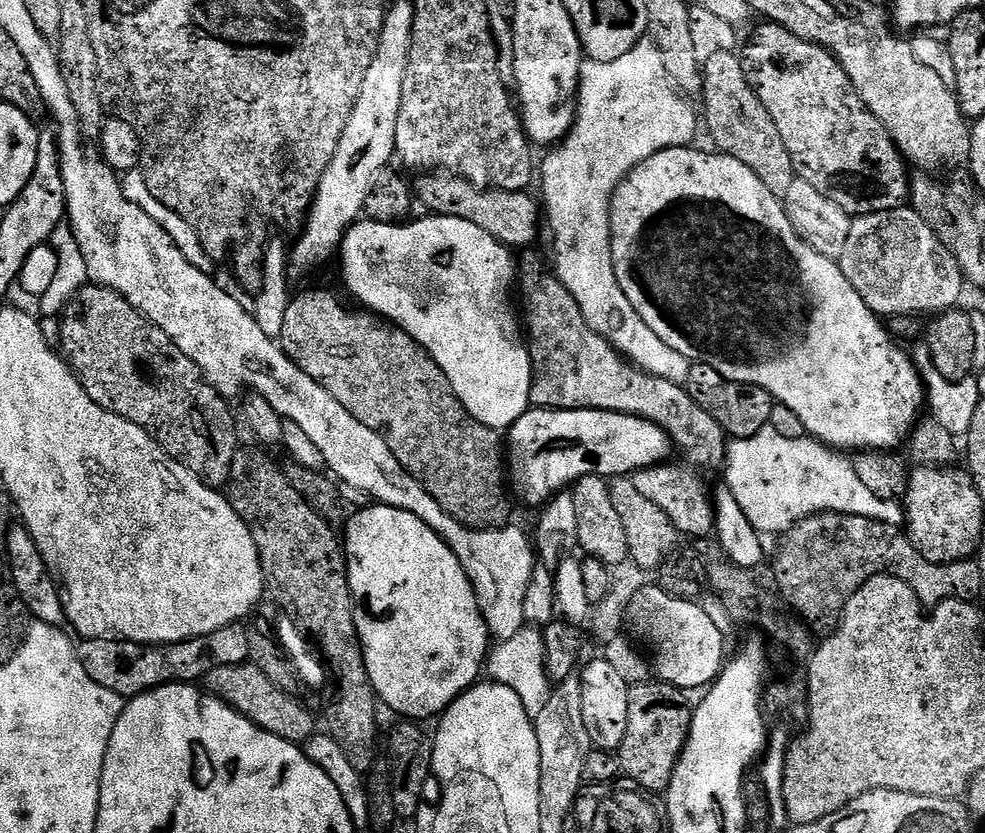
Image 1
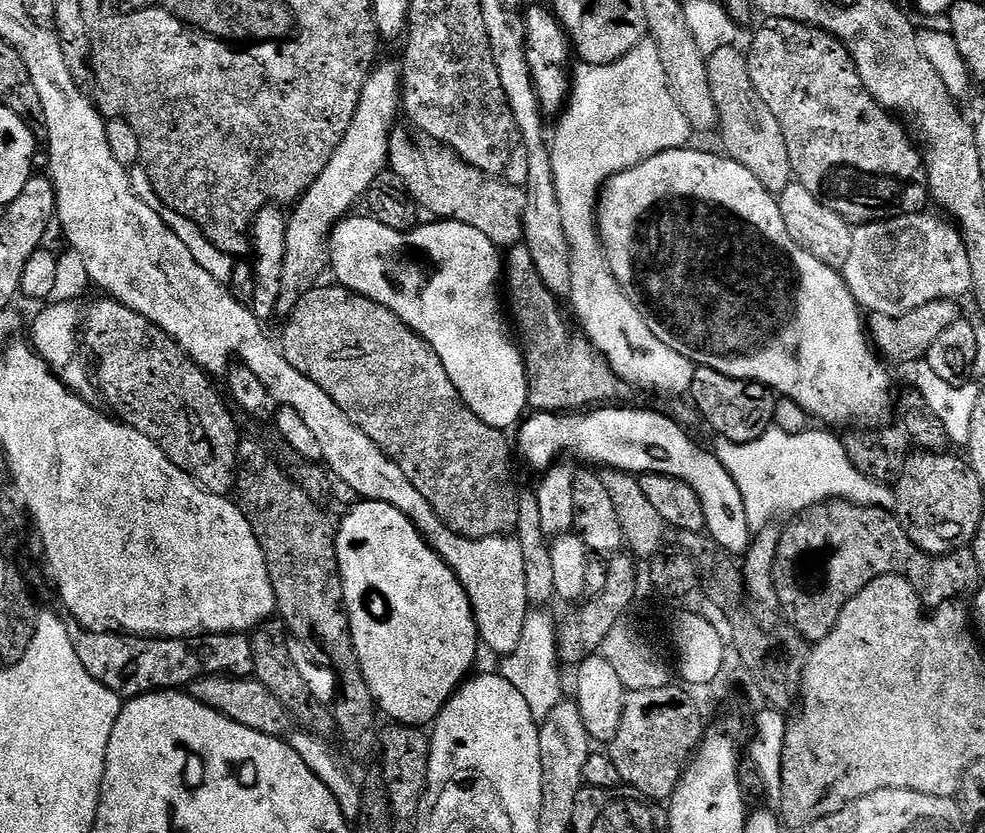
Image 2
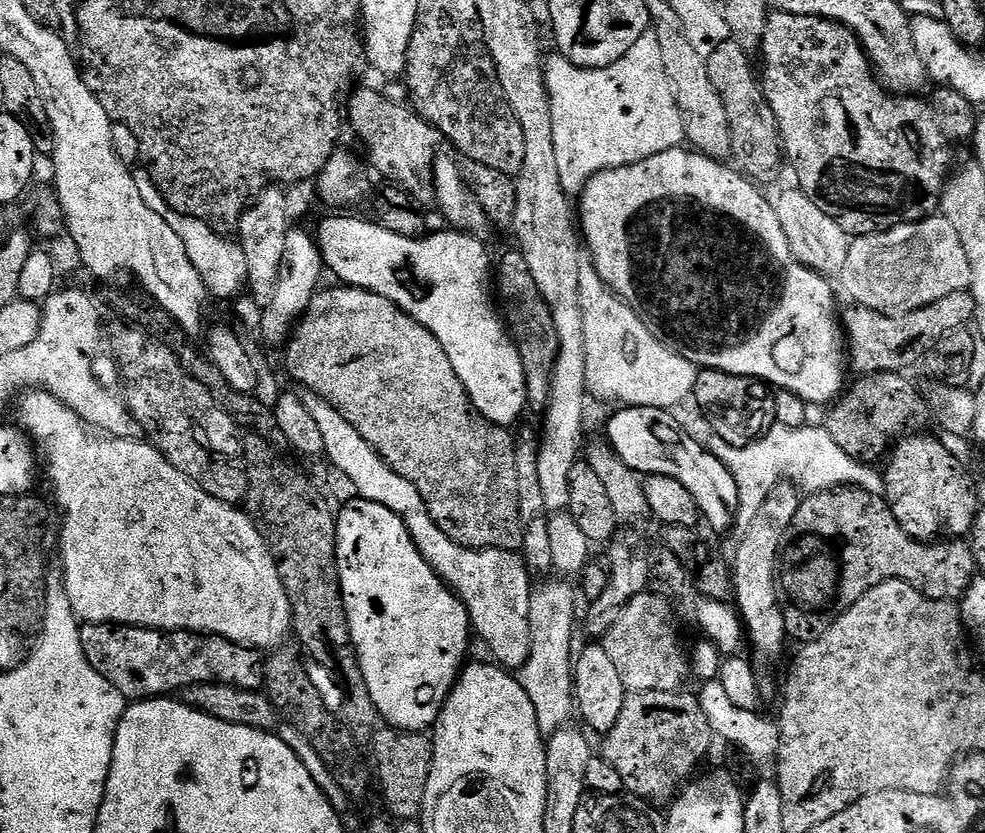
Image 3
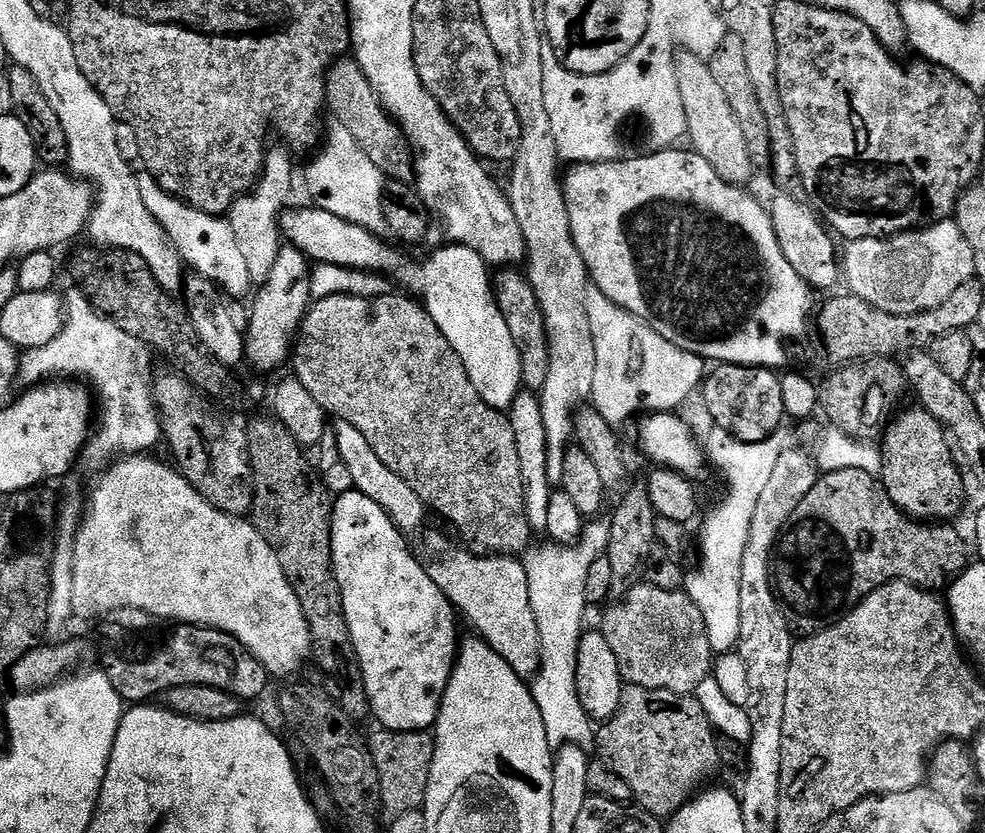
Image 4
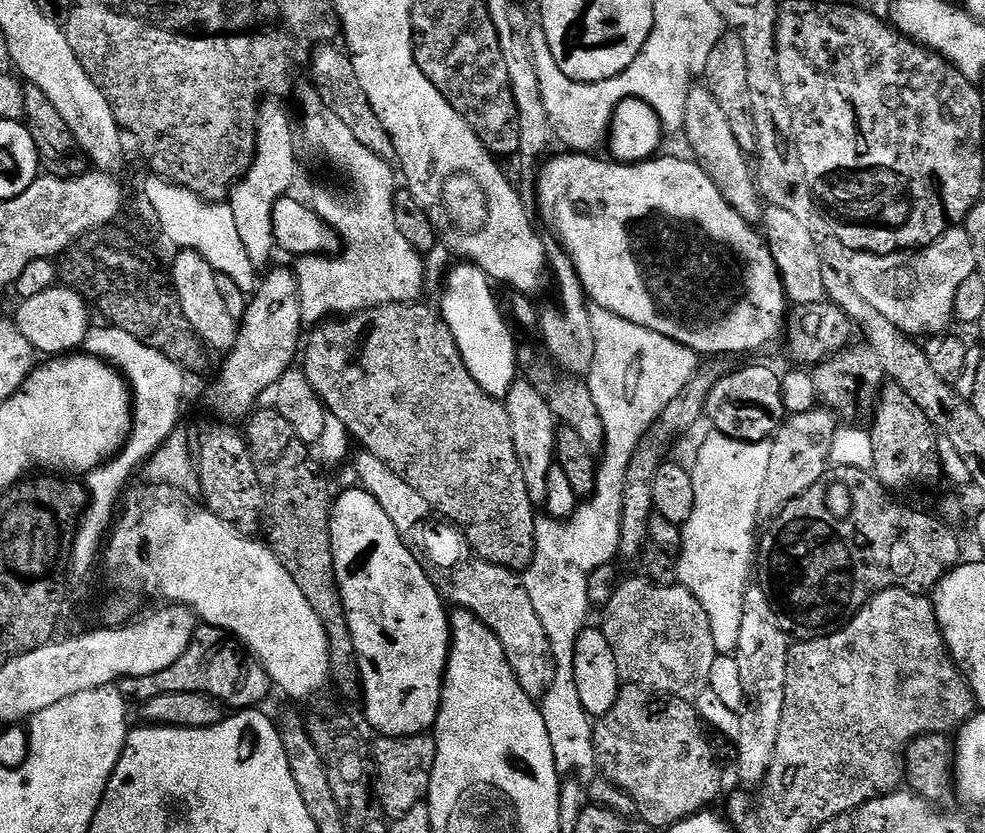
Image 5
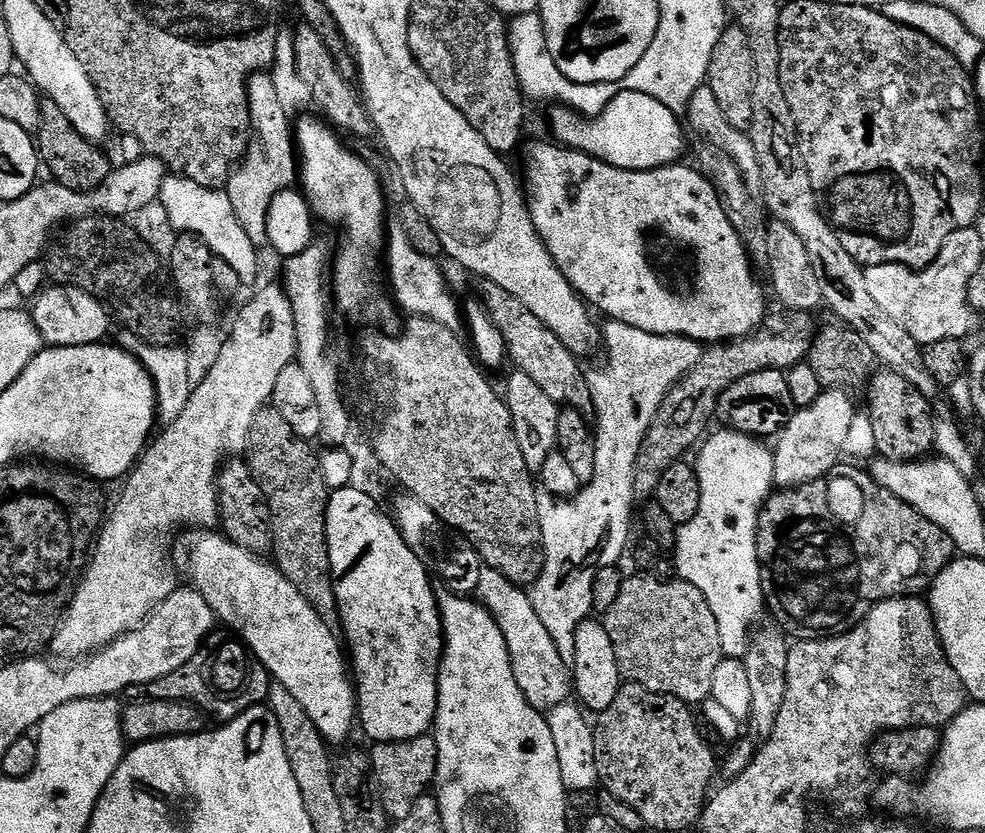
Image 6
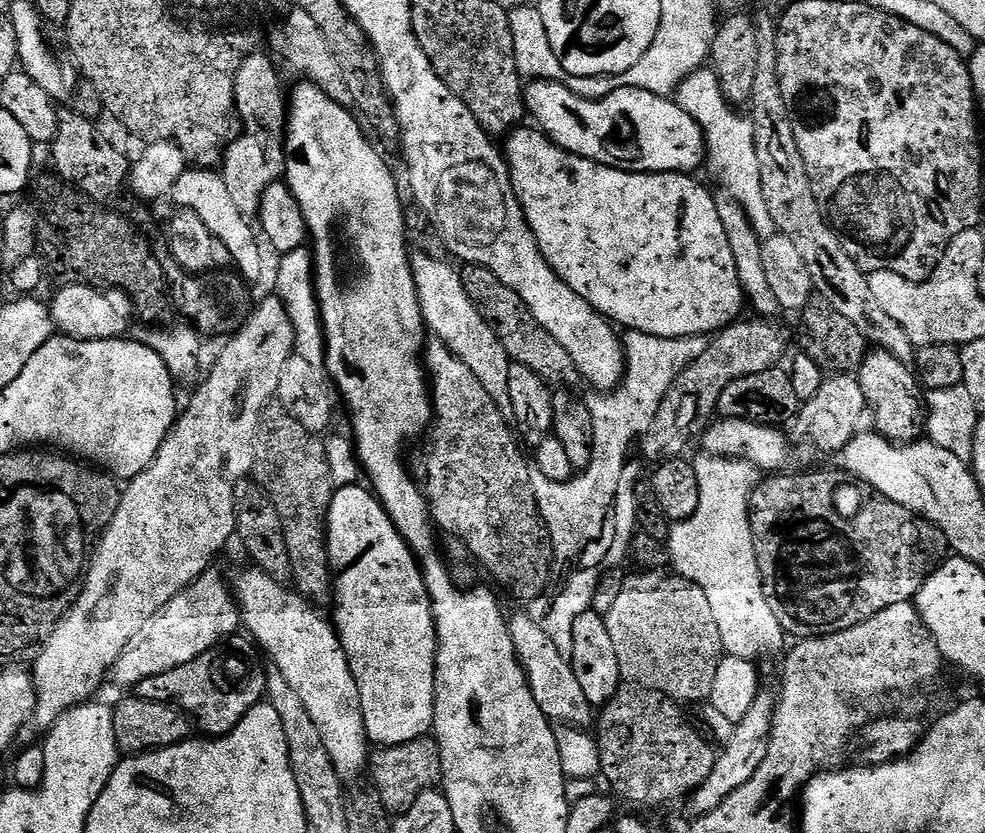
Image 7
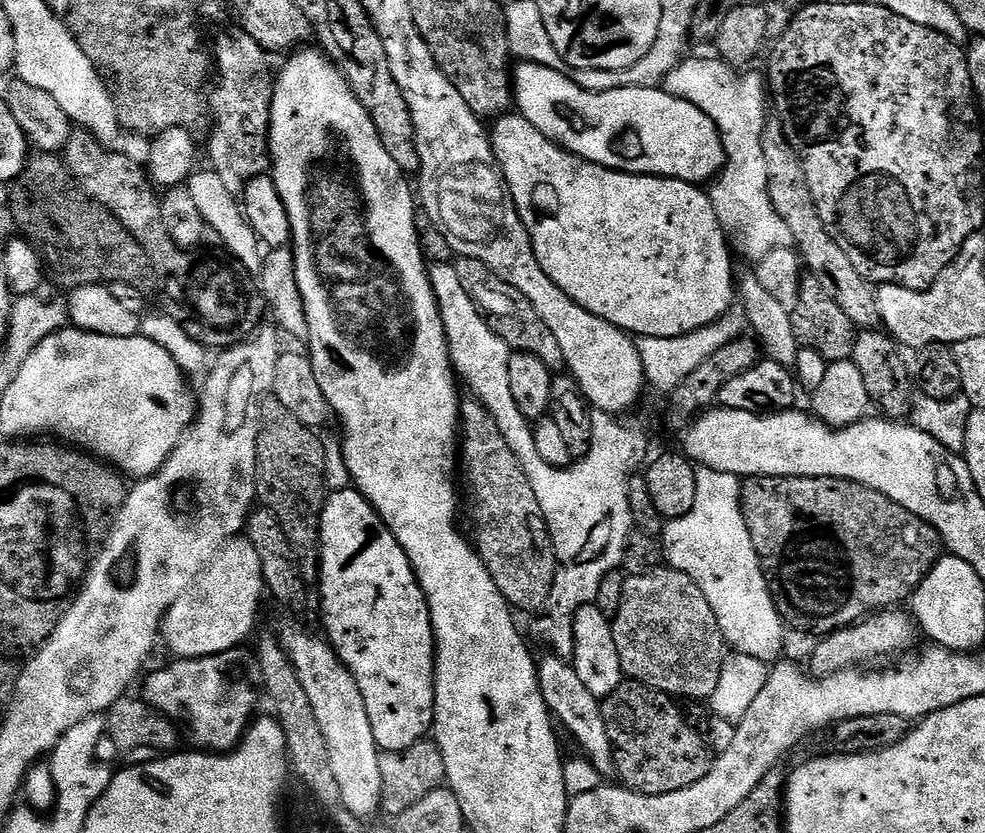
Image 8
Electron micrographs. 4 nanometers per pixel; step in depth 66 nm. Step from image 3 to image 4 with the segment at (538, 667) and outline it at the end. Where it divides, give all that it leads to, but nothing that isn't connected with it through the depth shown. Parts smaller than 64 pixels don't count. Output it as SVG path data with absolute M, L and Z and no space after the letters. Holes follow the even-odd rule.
M600 522L585 523L584 531L575 544L561 546L555 542L544 542L541 548L533 547L522 560L540 639L540 669L530 687L534 702L538 702L538 710L542 710L546 738L554 750L565 744L588 750L594 744L594 721L588 717L586 710L582 710L576 675L578 642L586 631L583 626L584 611L590 607L586 596L587 575L595 560L603 557L608 550L608 524L596 523Z

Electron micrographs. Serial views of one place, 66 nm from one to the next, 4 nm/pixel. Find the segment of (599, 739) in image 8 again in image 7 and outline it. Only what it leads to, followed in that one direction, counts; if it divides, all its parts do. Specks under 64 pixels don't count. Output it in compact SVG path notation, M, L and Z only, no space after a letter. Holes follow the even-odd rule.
M520 612L515 617L509 619L508 629L510 638L514 638L514 650L520 659L520 665L524 668L524 673L530 686L530 694L534 694L534 702L538 702L538 710L546 714L548 719L559 722L561 725L571 726L576 730L591 729L594 724L594 705L588 701L582 685L574 675L572 662L569 657L554 646L554 642L546 635L546 630L531 615Z

